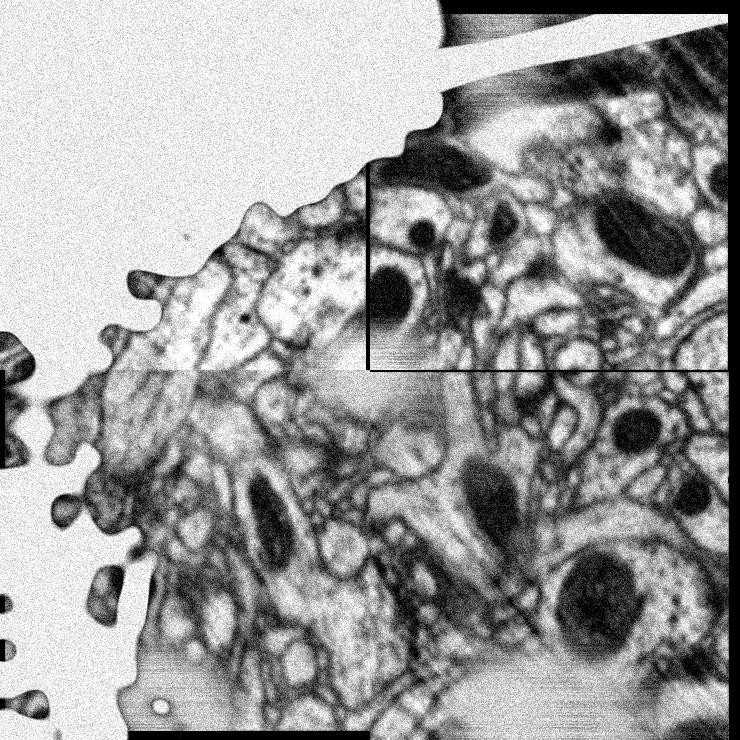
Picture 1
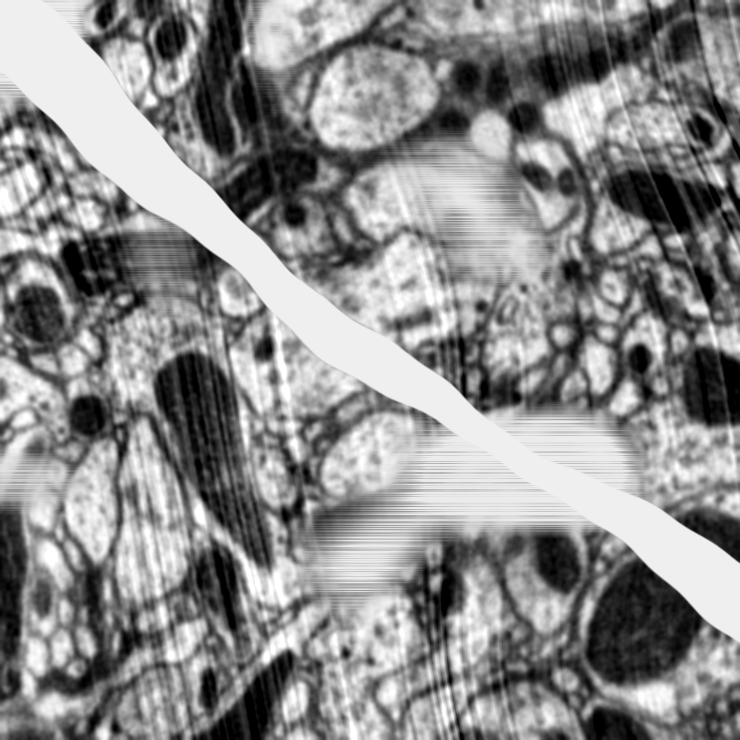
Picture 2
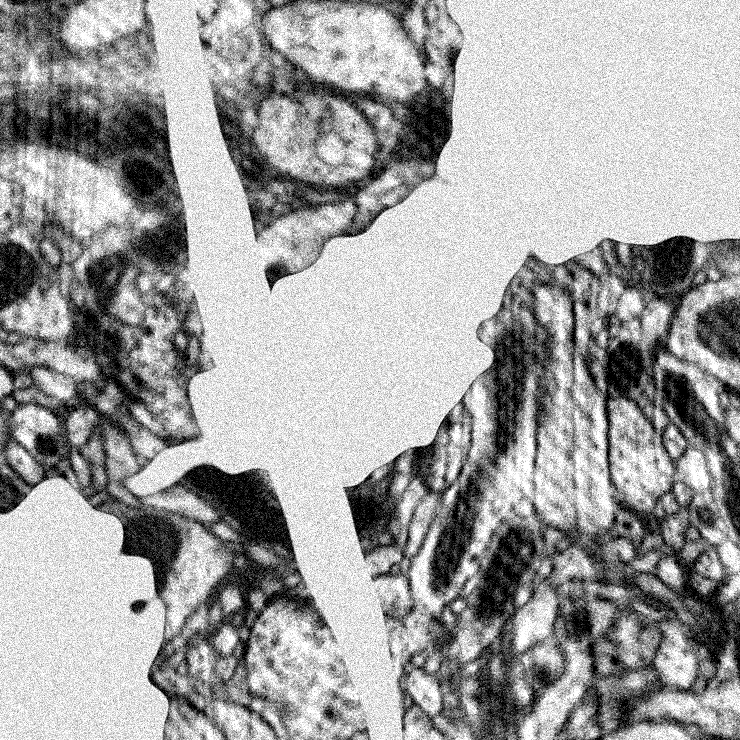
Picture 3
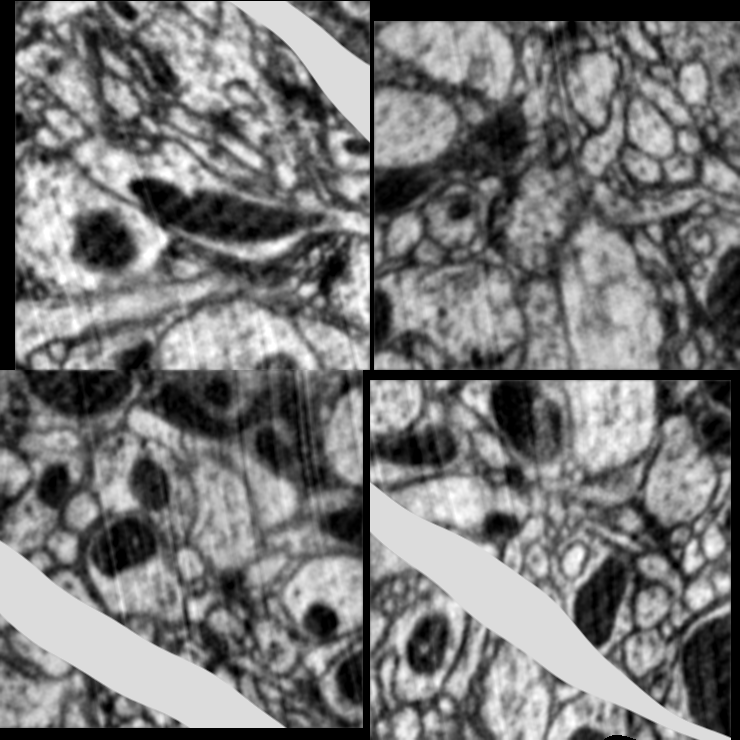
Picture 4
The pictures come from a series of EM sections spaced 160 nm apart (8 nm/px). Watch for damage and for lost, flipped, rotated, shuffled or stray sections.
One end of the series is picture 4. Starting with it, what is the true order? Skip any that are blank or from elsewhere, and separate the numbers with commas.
4, 1, 3, 2

